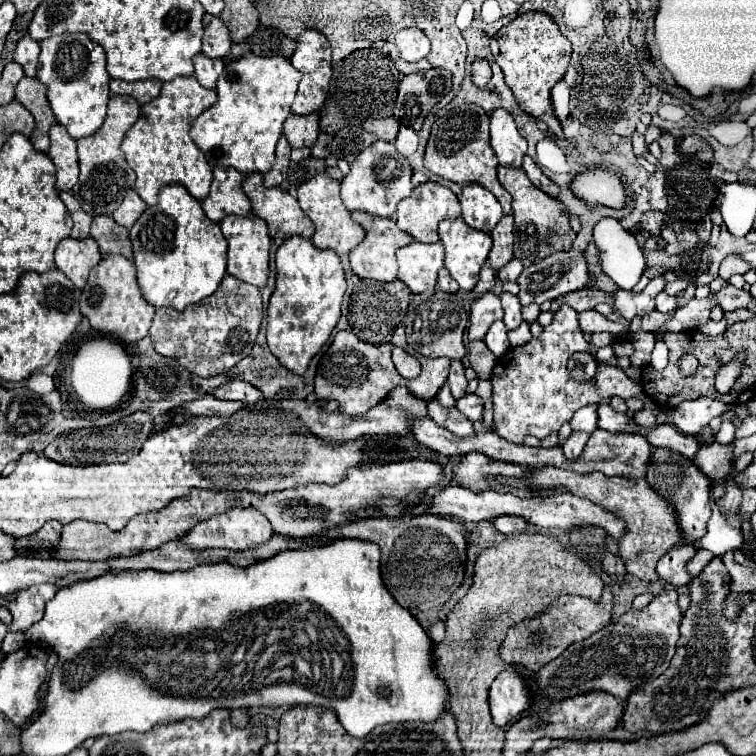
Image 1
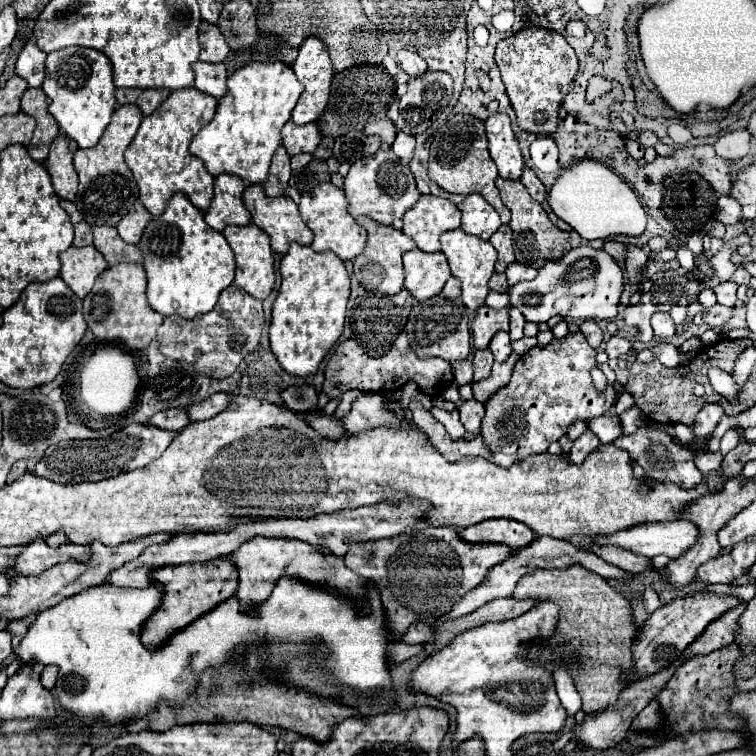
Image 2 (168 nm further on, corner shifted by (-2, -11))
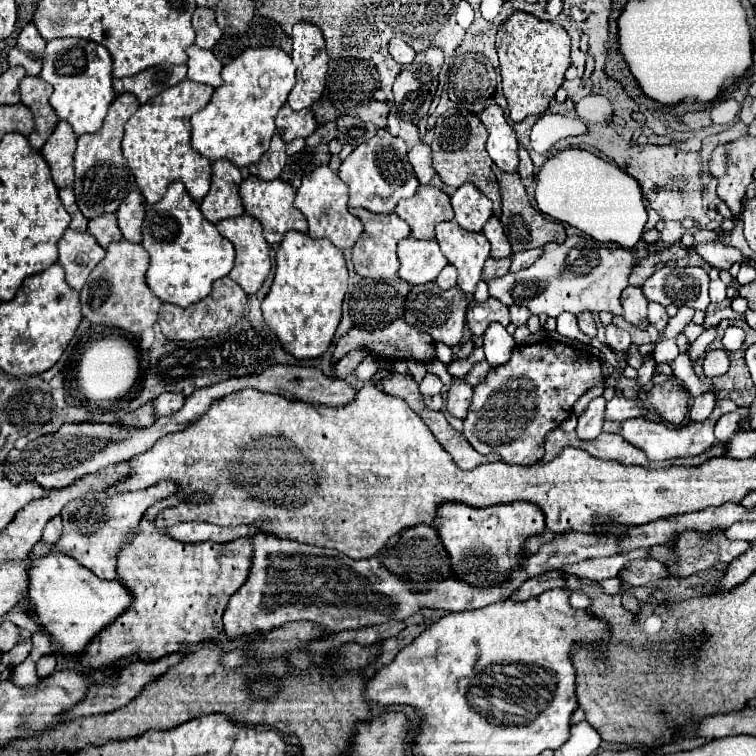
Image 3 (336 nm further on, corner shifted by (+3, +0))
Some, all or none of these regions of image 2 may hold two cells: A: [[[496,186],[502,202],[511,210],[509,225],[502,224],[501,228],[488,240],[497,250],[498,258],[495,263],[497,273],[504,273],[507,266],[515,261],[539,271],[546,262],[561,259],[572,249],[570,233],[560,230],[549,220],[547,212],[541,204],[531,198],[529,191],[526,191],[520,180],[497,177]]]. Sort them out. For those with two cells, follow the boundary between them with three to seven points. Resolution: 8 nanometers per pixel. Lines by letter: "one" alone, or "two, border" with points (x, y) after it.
A: two, border (510, 225), (512, 248), (516, 260)

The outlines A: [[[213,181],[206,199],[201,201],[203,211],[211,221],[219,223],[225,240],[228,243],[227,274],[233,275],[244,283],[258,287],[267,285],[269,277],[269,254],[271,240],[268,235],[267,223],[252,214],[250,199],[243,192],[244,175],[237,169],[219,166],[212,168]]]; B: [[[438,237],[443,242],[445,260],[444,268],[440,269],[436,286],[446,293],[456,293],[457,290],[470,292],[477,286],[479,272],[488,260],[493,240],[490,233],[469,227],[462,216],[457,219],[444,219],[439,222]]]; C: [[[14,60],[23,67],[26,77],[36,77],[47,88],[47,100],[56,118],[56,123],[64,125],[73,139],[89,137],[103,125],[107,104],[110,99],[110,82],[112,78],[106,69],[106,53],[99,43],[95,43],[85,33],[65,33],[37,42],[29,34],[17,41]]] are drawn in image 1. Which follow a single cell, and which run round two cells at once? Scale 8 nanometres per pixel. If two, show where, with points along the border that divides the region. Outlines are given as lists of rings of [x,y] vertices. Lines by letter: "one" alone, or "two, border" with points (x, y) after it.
A: two, border (251, 213), (246, 215), (229, 214), (219, 223)
B: two, border (444, 268), (452, 278), (460, 289)
C: two, border (40, 42), (38, 59), (36, 76)

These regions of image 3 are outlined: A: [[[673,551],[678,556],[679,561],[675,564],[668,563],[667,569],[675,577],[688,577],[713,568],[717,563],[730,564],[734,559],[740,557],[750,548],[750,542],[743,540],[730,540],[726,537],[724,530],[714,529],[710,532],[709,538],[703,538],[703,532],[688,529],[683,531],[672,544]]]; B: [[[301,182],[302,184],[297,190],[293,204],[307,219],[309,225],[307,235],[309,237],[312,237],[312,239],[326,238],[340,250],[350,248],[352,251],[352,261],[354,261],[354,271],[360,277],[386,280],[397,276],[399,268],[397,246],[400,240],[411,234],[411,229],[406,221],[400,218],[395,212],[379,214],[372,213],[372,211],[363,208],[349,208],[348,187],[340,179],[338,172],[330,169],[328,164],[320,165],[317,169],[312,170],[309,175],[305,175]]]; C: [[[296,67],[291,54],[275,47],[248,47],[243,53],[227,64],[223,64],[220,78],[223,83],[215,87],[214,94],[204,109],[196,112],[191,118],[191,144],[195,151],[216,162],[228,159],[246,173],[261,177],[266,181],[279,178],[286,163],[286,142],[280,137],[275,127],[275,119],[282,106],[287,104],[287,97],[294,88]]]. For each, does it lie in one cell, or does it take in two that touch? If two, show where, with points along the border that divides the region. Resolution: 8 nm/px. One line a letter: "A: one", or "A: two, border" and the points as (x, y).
A: one
B: two, border (349, 208), (348, 210), (362, 225), (362, 231), (351, 248)
C: two, border (276, 131), (269, 140), (268, 148), (261, 157), (256, 162), (250, 164), (245, 170)

